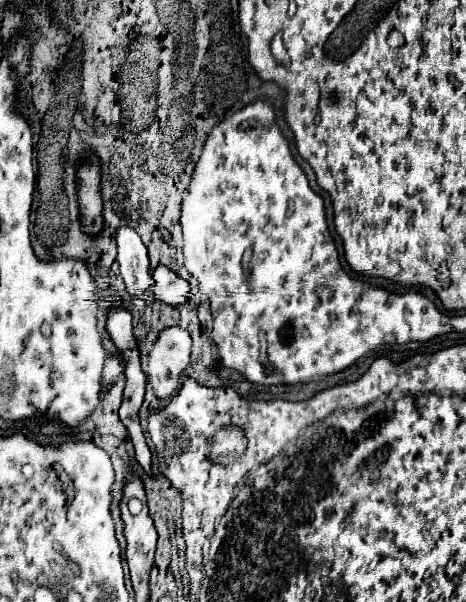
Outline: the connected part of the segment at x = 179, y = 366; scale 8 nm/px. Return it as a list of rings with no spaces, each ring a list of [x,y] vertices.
[[[179,326],[161,330],[149,354],[147,378],[159,398],[169,398],[191,358],[191,336]]]

